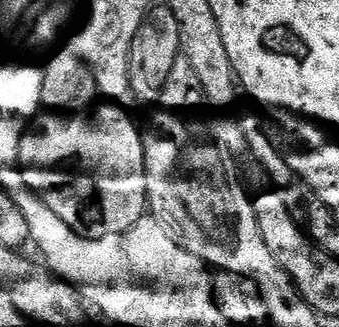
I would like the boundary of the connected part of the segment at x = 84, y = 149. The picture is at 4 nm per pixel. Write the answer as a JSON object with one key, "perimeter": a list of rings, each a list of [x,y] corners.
{"perimeter":[[[121,106],[109,107],[113,108],[101,108],[98,112],[90,111],[88,114],[42,115],[21,139],[19,164],[25,173],[27,186],[41,197],[46,206],[55,210],[55,214],[59,214],[59,218],[63,218],[71,230],[89,240],[123,234],[138,224],[147,212],[149,190],[145,177],[142,129],[137,129],[136,122],[123,109],[117,108]]]}

